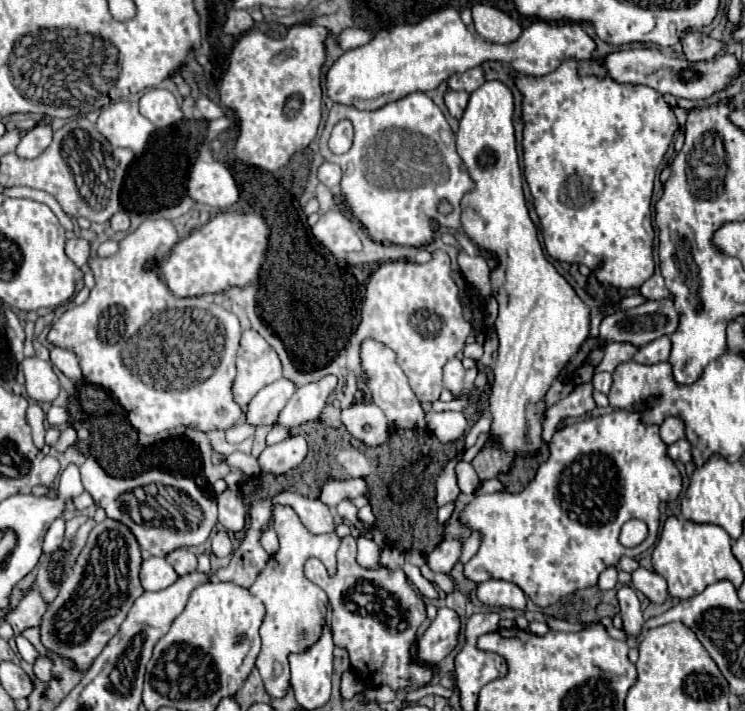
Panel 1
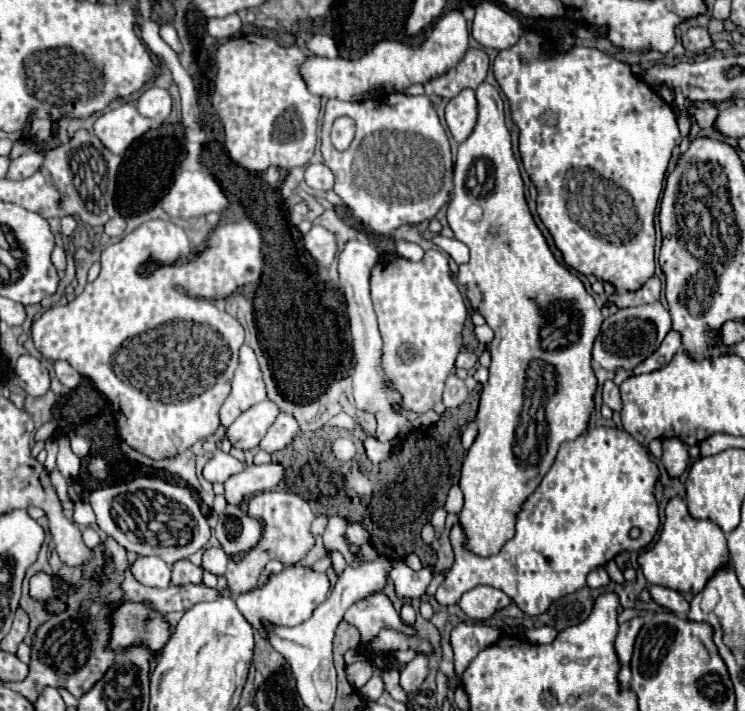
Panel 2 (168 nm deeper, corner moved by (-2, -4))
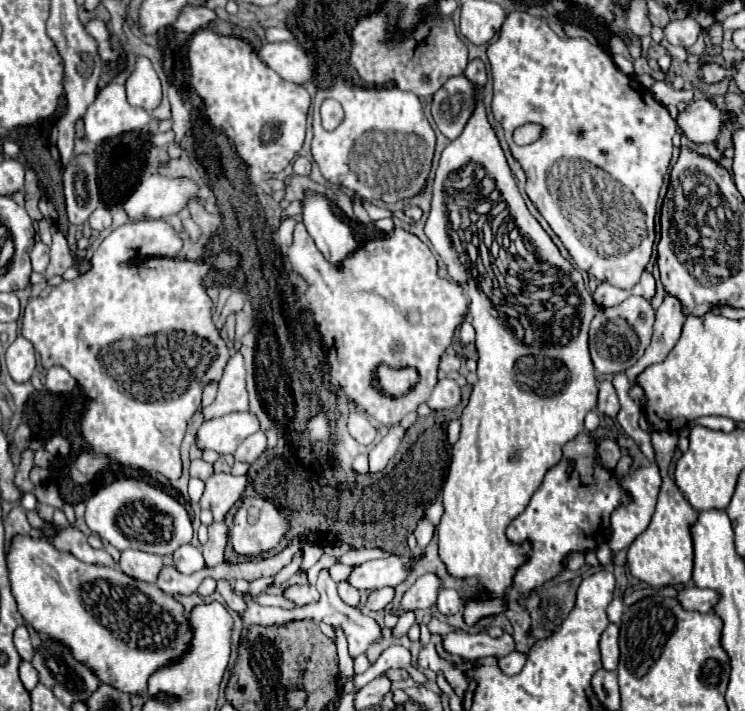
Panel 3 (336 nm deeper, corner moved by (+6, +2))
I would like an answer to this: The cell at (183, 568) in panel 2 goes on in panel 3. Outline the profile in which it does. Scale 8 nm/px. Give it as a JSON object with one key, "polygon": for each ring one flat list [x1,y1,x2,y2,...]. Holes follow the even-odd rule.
{"polygon":[[164,566,158,574,158,588,164,590,166,594,174,596,174,594,192,594,196,592,198,584,202,582,204,576,214,576,214,578,222,578,218,576,218,572,222,572,222,568,212,568,212,570,200,570,192,576,186,576,186,574,180,574,178,570,172,570,172,566]]}

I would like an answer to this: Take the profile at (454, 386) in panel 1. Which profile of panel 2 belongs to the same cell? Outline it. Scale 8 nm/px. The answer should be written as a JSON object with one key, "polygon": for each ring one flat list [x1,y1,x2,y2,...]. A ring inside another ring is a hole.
{"polygon":[[450,374,446,378,446,388,444,388,446,408,458,408,466,398,468,398,468,390,464,386,464,380,460,380,456,374]]}

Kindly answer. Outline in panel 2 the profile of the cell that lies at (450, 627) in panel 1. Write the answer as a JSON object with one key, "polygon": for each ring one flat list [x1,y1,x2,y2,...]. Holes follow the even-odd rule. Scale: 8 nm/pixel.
{"polygon":[[418,654,412,662,406,664,406,668,400,672,400,684,404,686,406,692,414,692,420,688,420,684,424,682,424,678,430,674,428,668,428,654]]}

